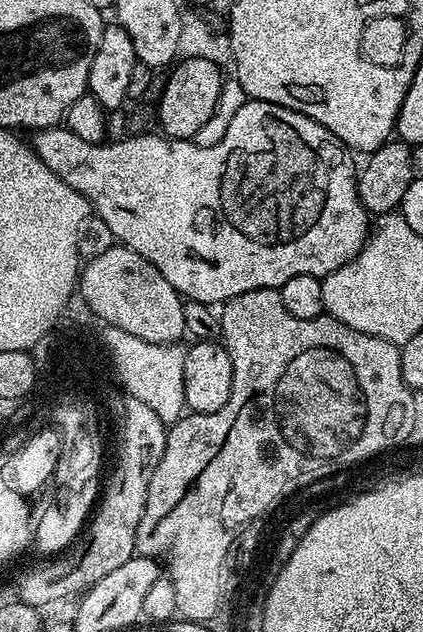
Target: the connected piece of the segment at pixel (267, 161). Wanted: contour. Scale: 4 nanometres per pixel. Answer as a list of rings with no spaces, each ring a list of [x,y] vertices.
[[[244,100],[243,105],[237,110],[237,115],[229,119],[225,135],[221,135],[221,139],[213,143],[213,147],[201,147],[191,139],[172,139],[155,131],[135,136],[127,135],[123,137],[124,141],[108,140],[106,143],[85,143],[85,139],[73,135],[73,131],[66,127],[41,129],[32,137],[35,138],[30,138],[29,144],[41,159],[41,163],[45,163],[45,167],[49,167],[53,175],[69,183],[73,191],[77,191],[86,199],[94,216],[96,213],[103,220],[104,227],[115,236],[114,240],[137,251],[137,255],[147,257],[149,263],[158,267],[161,275],[165,275],[165,279],[173,283],[179,296],[189,301],[200,301],[215,307],[220,303],[232,301],[245,291],[278,290],[285,283],[285,279],[293,279],[293,275],[313,275],[320,279],[328,277],[333,271],[345,267],[345,263],[353,260],[363,249],[363,244],[369,236],[369,214],[359,198],[357,165],[351,162],[352,154],[347,146],[341,144],[328,129],[321,127],[321,123],[268,101]]]

